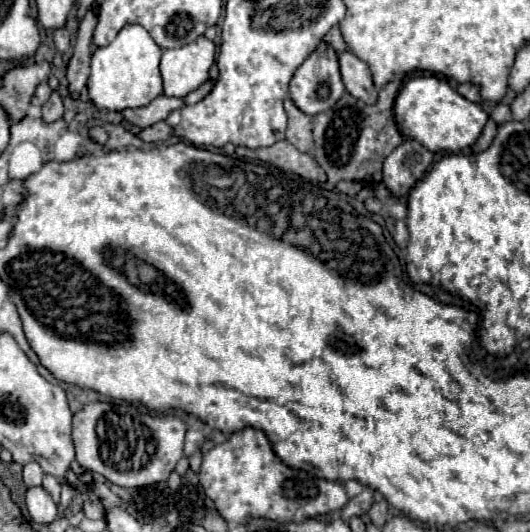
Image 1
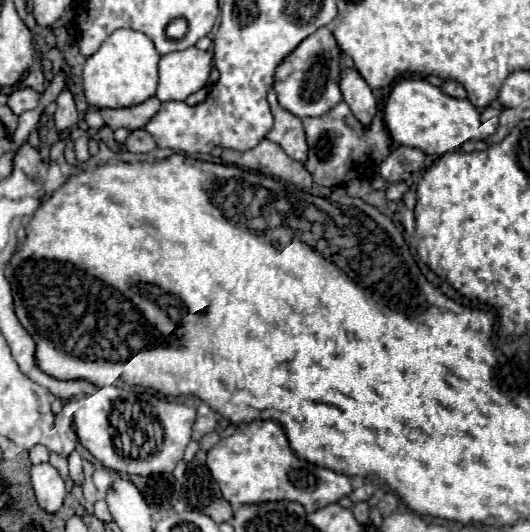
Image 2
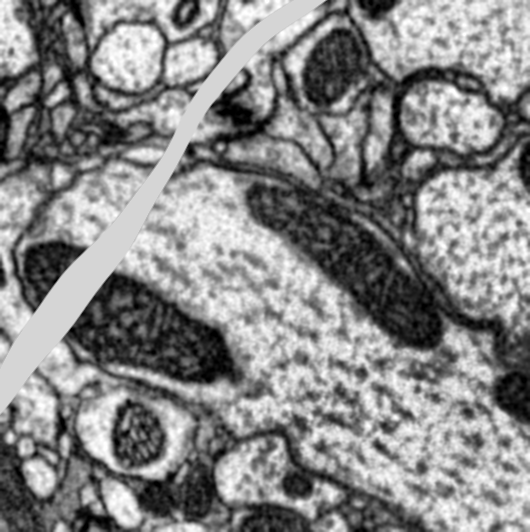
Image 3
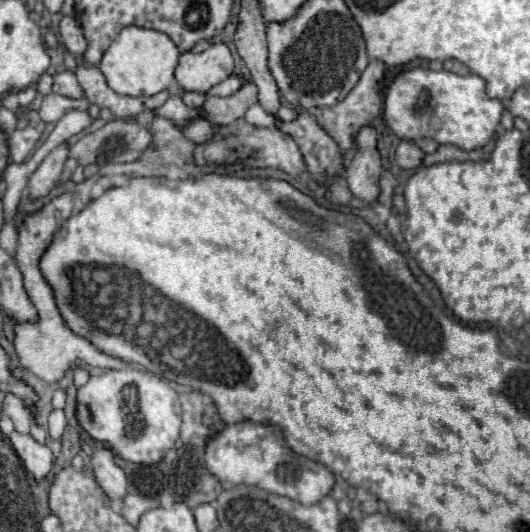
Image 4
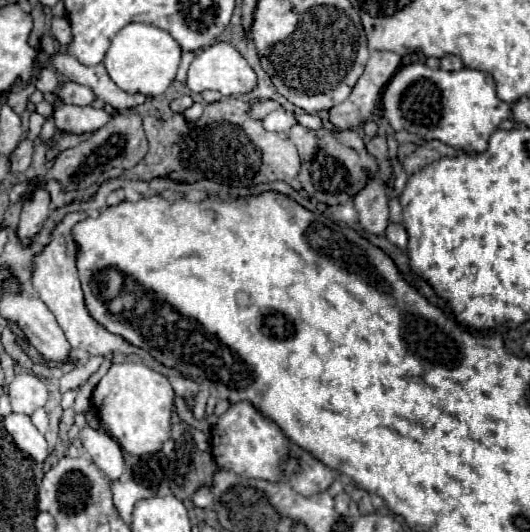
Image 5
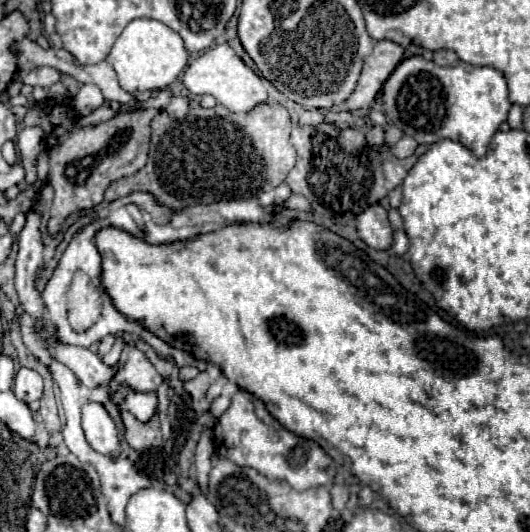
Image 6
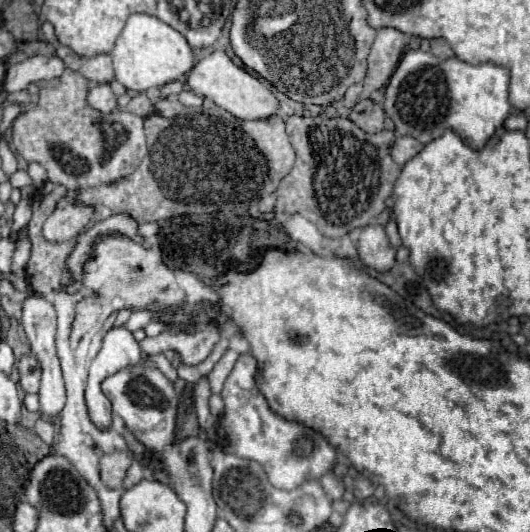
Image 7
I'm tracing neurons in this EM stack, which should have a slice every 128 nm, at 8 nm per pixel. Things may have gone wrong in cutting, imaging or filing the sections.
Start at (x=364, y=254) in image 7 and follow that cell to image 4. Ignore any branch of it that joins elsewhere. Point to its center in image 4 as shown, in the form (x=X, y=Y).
(x=363, y=174)

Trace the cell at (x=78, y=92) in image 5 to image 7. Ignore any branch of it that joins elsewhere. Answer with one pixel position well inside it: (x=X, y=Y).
(x=102, y=98)

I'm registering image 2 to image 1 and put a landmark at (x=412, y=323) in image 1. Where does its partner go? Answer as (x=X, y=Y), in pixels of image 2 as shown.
(x=421, y=317)

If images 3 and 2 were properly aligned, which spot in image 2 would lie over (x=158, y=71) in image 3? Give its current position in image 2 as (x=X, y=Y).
(x=156, y=83)

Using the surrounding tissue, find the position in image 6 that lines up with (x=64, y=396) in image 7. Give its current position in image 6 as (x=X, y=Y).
(x=64, y=396)

